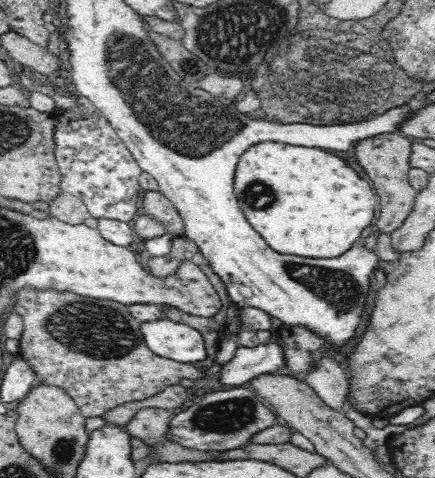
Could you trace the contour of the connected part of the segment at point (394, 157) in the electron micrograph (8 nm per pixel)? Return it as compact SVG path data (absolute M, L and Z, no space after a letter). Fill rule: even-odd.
M374 134L362 140L356 140L356 156L360 166L368 172L368 178L372 178L374 182L374 192L378 196L378 218L376 224L380 228L382 234L392 234L392 230L396 230L398 226L402 226L402 222L410 216L410 210L414 208L414 198L418 196L418 188L412 186L408 172L414 168L412 166L412 154L414 154L414 144L410 142L406 136L400 134Z

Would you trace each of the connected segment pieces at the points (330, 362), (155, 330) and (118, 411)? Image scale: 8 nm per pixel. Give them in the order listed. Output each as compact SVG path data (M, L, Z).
M322 354L322 358L312 360L312 368L306 376L306 384L316 390L316 394L330 406L330 408L342 408L344 398L348 396L348 378L344 374L340 354Z
M162 320L142 324L142 334L152 354L158 354L160 358L168 358L178 364L196 364L208 360L204 336L192 326Z
M176 384L176 386L170 386L166 388L162 394L154 396L154 398L148 398L148 400L142 400L142 402L130 402L130 404L120 404L116 408L108 408L100 414L100 418L112 426L126 426L136 408L182 408L188 400L188 386L186 384Z

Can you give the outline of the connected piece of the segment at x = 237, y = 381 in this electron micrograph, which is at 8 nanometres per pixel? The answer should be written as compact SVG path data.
M272 332L268 344L258 344L254 348L238 346L236 356L222 368L222 384L242 386L258 376L274 376L274 372L288 368L288 346L282 344L280 332Z

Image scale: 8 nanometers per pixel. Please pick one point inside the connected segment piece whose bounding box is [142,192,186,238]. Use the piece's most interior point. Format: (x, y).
(154, 204)

